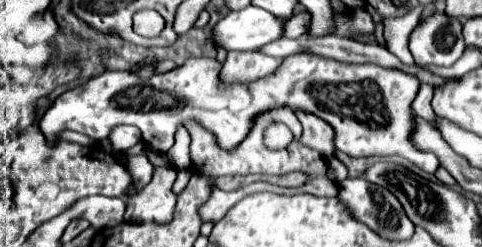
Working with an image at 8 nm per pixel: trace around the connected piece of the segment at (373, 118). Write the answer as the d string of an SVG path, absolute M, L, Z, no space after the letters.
M296 54L284 60L276 74L252 82L250 86L222 86L220 62L212 58L188 58L182 66L154 74L144 80L134 72L104 72L90 78L86 84L72 88L56 98L56 102L40 118L40 130L50 146L58 144L58 134L74 130L102 140L102 132L112 132L114 126L132 124L142 130L144 142L156 152L168 152L174 144L176 126L188 118L196 118L216 134L222 148L234 148L244 140L256 112L284 106L306 108L336 128L336 148L348 156L402 156L434 174L438 158L432 152L422 152L412 144L414 112L412 102L420 82L404 72L392 72L374 64L344 64L338 60L320 58L314 54Z

